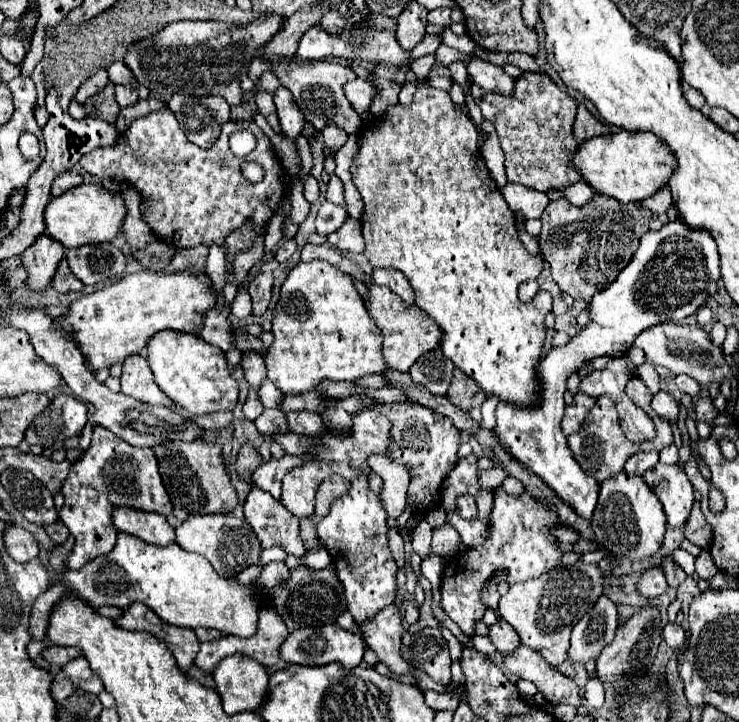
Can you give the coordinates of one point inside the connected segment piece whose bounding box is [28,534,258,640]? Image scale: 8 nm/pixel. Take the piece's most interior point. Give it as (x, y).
(182, 588)

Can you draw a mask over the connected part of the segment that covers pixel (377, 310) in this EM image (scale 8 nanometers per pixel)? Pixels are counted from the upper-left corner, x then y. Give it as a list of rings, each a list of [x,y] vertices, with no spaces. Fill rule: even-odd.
[[[368,284],[368,304],[366,304],[374,324],[382,332],[382,356],[390,370],[408,372],[410,366],[428,350],[438,348],[440,330],[434,320],[424,316],[416,306],[408,306],[400,296],[394,296],[390,288],[382,288],[378,284]]]

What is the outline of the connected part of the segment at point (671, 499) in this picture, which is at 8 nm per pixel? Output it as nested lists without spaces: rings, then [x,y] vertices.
[[[658,462],[654,468],[644,472],[642,478],[662,502],[668,524],[674,528],[684,526],[694,502],[694,488],[686,472],[678,464],[668,466]]]

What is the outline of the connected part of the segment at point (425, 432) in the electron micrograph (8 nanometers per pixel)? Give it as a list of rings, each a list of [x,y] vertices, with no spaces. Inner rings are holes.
[[[394,402],[394,404],[372,404],[368,408],[374,408],[382,416],[386,416],[392,424],[390,434],[390,456],[394,462],[400,462],[410,472],[410,486],[408,486],[408,506],[414,516],[424,516],[428,510],[436,508],[440,504],[442,484],[448,476],[448,472],[458,462],[458,446],[460,446],[460,432],[450,422],[450,418],[440,416],[420,404],[414,402]]]

